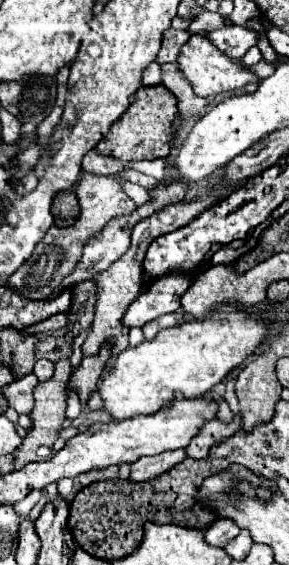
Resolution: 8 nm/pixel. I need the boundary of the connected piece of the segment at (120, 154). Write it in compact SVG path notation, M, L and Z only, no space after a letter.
M162 84L160 86L150 86L150 88L140 88L126 110L126 114L116 120L110 128L110 132L98 142L94 148L102 156L110 156L122 162L132 162L132 160L154 160L162 158L170 152L172 138L174 138L174 128L172 120L178 116L176 108L176 98L170 90L166 90Z

